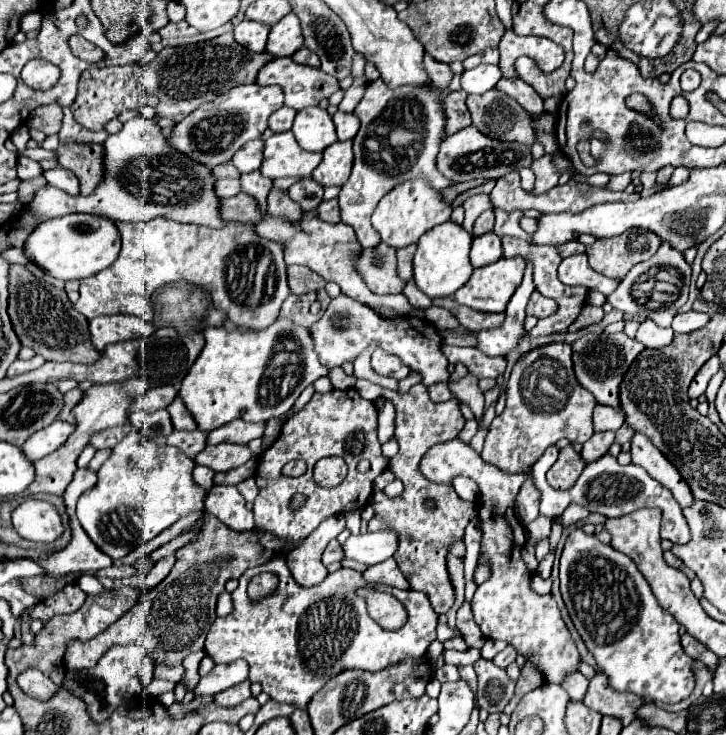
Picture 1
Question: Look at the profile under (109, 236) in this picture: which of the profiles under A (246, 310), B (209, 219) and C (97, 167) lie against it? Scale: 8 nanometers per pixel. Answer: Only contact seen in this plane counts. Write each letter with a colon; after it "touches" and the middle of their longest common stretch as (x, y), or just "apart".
A: touches (114, 260)
B: touches (81, 212)
C: apart

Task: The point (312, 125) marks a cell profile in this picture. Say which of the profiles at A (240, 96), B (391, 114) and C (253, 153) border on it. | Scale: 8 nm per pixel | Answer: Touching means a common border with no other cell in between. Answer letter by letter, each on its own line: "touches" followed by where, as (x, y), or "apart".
A: apart
B: apart
C: apart

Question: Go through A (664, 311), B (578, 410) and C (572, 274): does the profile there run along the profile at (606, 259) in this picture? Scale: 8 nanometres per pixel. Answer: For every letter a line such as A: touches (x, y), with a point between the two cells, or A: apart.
A: touches (641, 261)
B: apart
C: touches (597, 270)

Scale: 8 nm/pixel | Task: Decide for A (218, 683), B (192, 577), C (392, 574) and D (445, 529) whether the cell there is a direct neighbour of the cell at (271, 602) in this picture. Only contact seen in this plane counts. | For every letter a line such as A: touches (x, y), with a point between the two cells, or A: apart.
A: touches (235, 659)
B: touches (261, 564)
C: touches (391, 586)
D: touches (427, 598)

